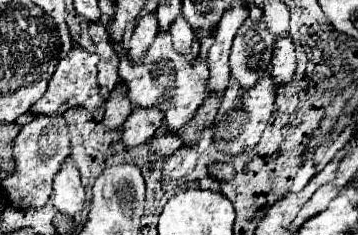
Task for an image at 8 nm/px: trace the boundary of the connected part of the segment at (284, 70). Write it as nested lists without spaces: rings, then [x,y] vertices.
[[[284,33],[276,37],[274,55],[272,55],[272,75],[278,85],[286,85],[292,81],[296,71],[296,51],[292,43],[292,35]]]

